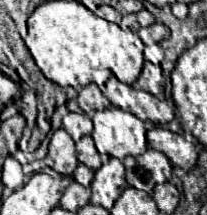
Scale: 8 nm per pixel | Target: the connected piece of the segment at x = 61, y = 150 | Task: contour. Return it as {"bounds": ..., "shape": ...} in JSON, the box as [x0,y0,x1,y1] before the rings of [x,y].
{"bounds":[49,128,79,176],"shape":[[[63,128],[55,130],[51,136],[49,158],[55,162],[53,170],[57,170],[59,174],[65,174],[65,176],[71,176],[79,164],[77,152],[75,152],[75,142]]]}

